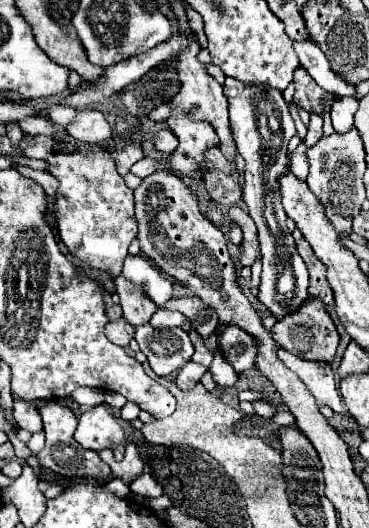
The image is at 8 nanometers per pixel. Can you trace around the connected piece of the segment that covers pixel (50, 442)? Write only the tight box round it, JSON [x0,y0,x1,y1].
[39,401,111,481]

